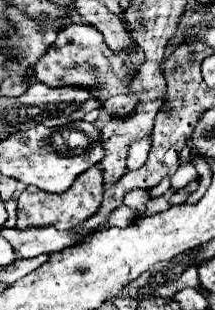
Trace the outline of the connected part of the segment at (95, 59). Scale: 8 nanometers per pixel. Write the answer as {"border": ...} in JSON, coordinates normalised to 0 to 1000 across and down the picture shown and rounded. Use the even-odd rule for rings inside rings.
{"border":[[[326,74],[270,106],[270,126],[214,158],[214,171],[186,184],[186,197],[158,216],[158,242],[177,261],[288,281],[288,274],[400,274],[456,294],[456,313],[474,313],[474,339],[502,352],[512,371],[586,371],[586,358],[614,358],[633,339],[633,313],[605,294],[605,242],[586,235],[577,197],[540,190],[502,145],[484,139],[474,106],[428,81],[381,74]]]}

